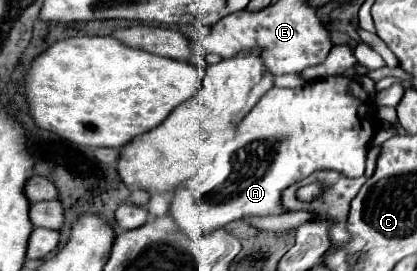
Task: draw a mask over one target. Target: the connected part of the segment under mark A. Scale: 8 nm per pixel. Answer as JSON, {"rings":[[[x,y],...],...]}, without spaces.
{"rings":[[[327,76],[307,82],[303,88],[269,90],[261,98],[261,102],[257,102],[257,106],[237,124],[237,134],[233,138],[235,146],[223,146],[213,160],[203,164],[195,172],[195,176],[189,178],[189,182],[183,182],[175,190],[169,214],[173,216],[177,226],[189,236],[203,236],[243,216],[283,214],[287,212],[281,206],[283,190],[317,170],[335,170],[345,178],[363,176],[367,142],[375,134],[375,120],[367,104],[363,106],[363,102],[347,94],[347,84],[349,84],[347,78]]]}

